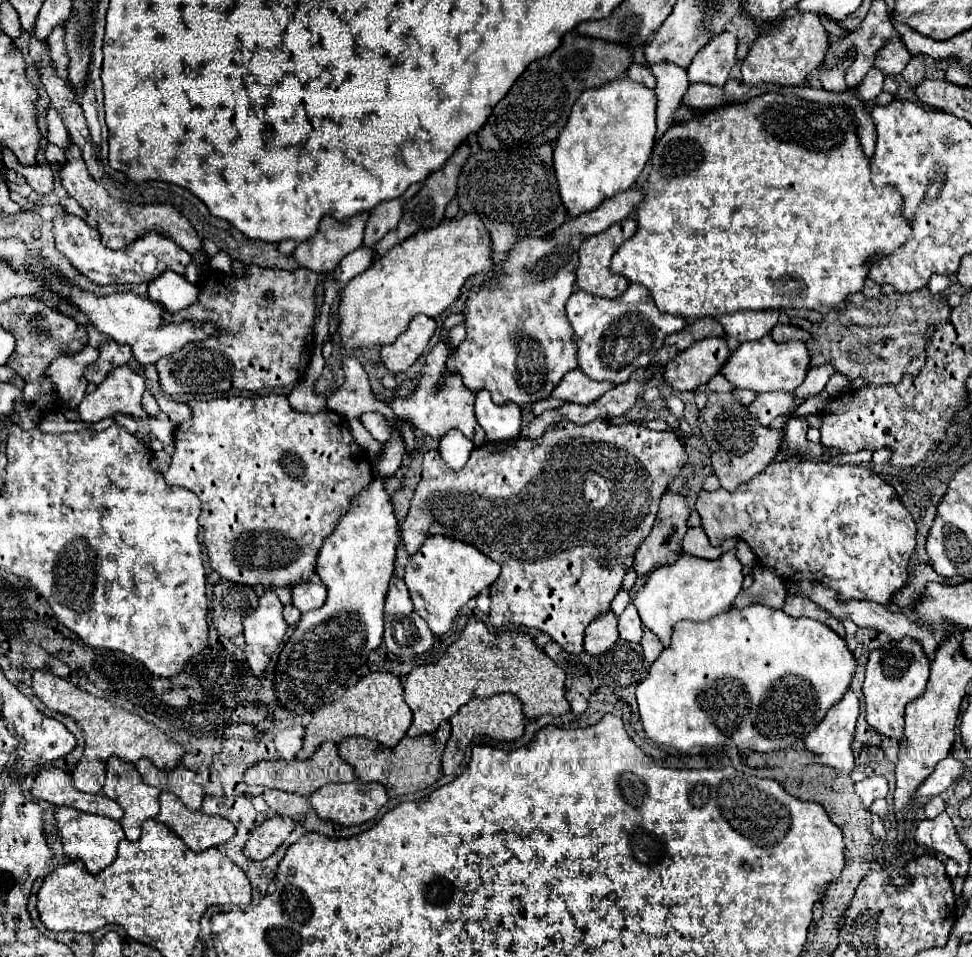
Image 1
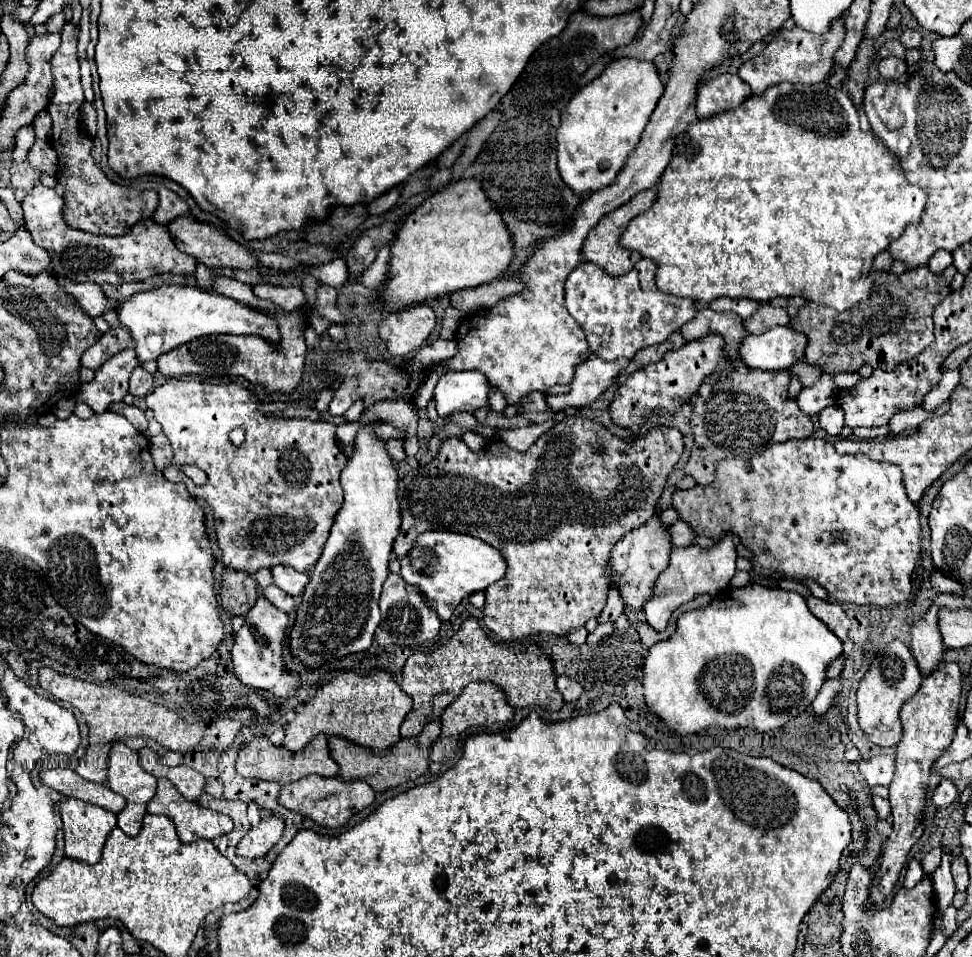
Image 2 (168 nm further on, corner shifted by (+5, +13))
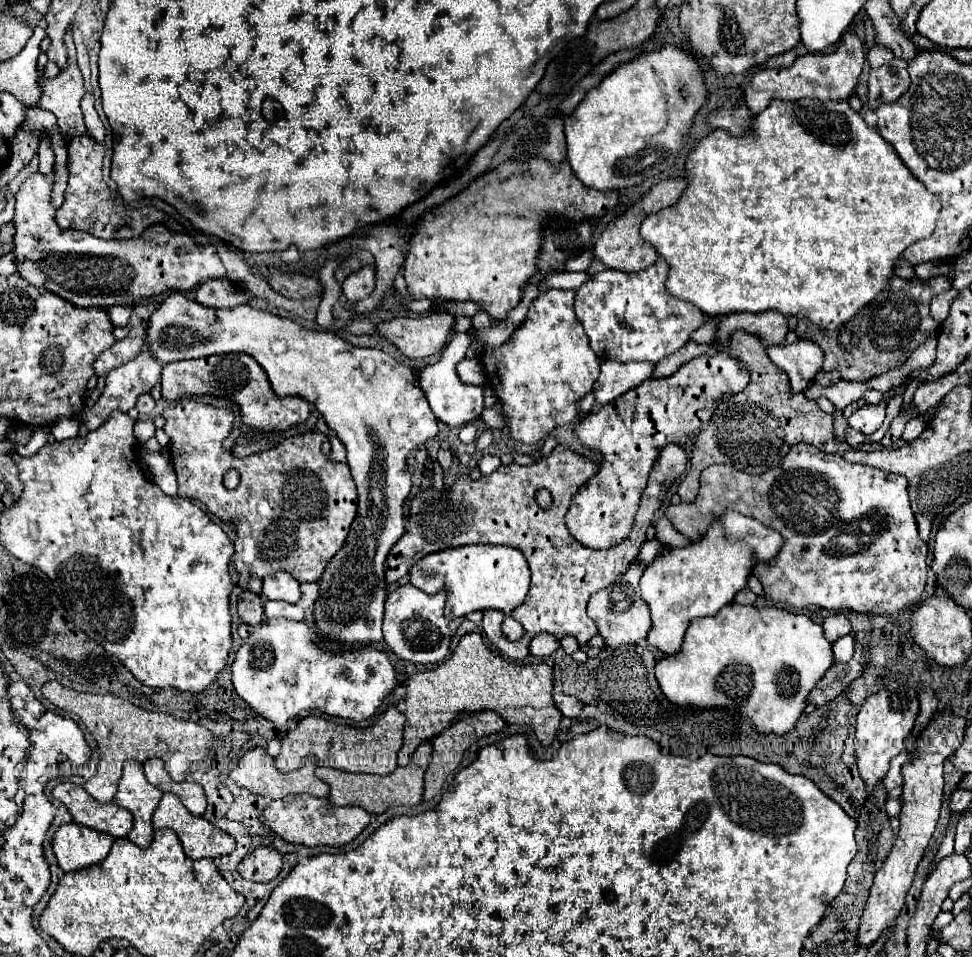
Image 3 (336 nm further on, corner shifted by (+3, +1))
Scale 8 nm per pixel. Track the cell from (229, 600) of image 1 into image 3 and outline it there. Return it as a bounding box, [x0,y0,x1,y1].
[238,591,264,625]

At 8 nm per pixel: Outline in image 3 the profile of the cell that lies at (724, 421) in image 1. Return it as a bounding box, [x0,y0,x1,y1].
[678,331,836,501]

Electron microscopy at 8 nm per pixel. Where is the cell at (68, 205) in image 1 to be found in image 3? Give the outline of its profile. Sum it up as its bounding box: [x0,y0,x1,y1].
[38,133,54,173]

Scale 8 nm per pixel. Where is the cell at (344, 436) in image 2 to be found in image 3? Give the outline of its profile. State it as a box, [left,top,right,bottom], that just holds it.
[328,435,346,463]

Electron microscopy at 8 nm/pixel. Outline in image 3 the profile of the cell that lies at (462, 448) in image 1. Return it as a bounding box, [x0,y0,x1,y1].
[478,455,502,475]

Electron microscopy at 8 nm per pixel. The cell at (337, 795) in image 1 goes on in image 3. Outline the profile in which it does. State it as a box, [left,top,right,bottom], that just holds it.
[258,795,370,847]

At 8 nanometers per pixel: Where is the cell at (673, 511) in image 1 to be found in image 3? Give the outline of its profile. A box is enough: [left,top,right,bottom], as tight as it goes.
[588,563,650,649]

